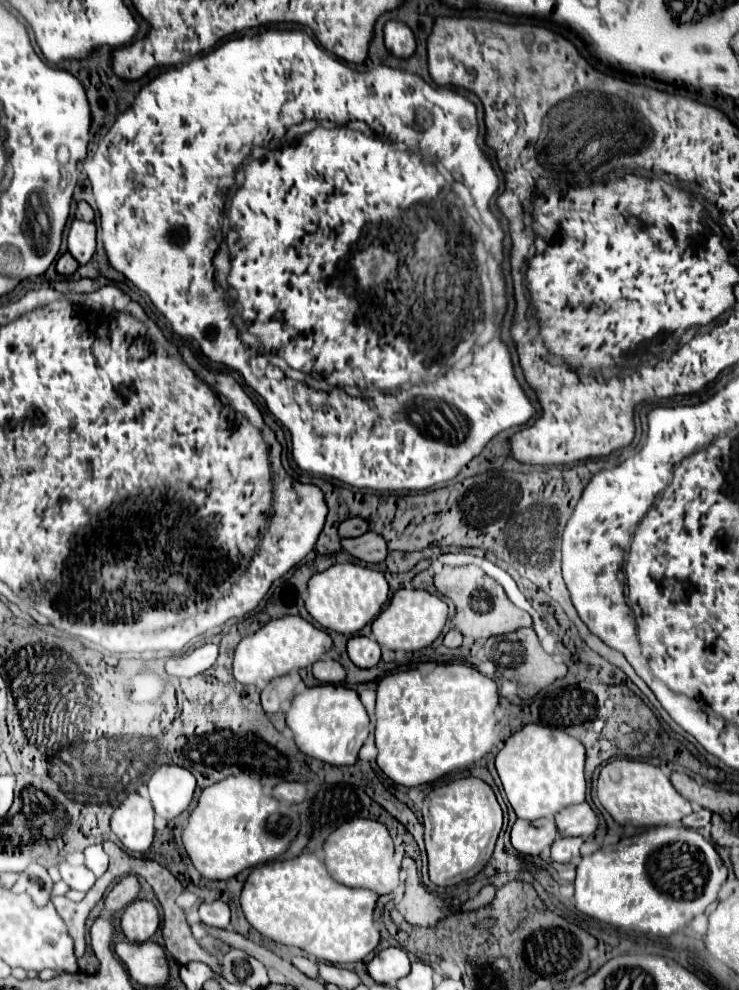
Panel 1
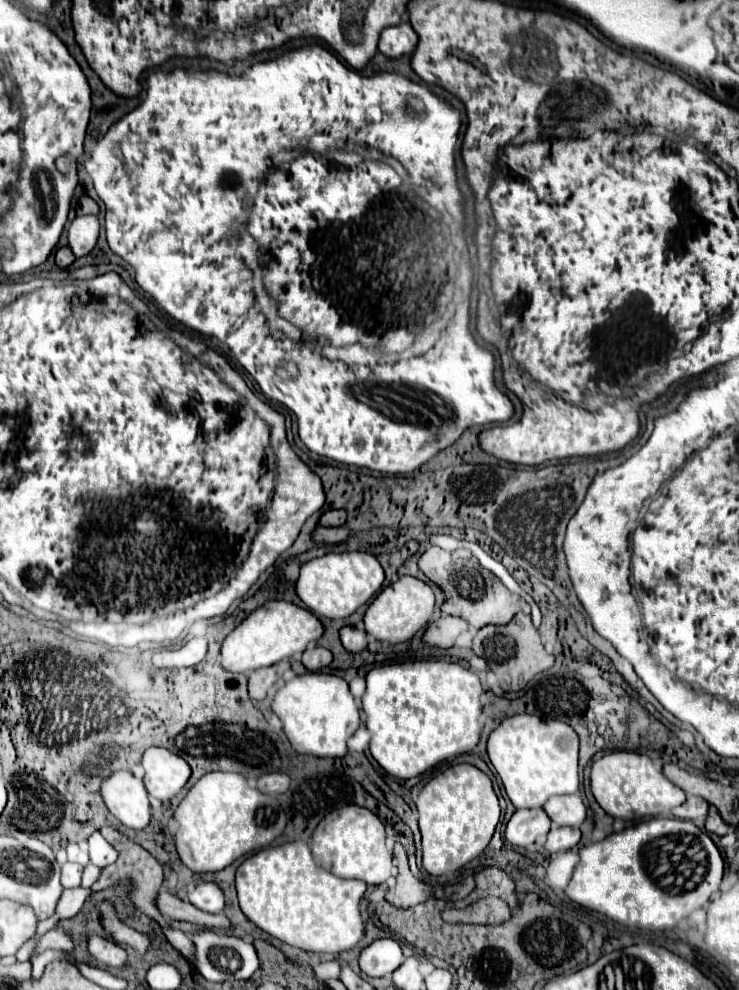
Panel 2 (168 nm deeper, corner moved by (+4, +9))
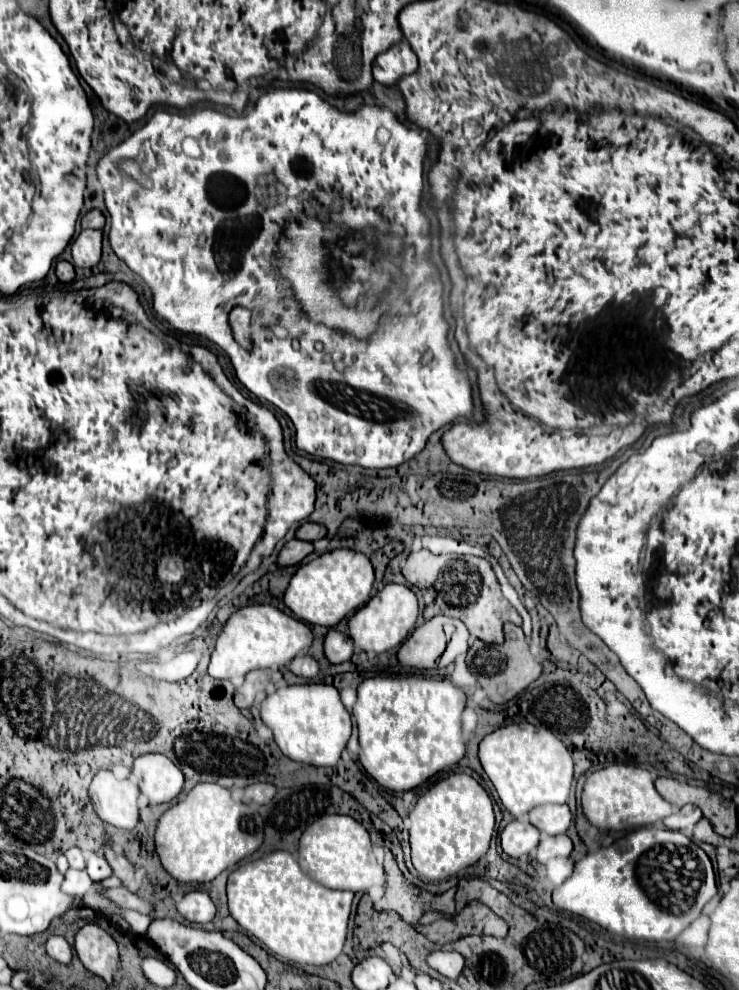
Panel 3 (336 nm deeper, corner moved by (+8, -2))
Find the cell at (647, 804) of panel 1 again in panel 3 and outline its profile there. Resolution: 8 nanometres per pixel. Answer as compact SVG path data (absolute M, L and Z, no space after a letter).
M612 764L588 776L582 790L582 810L598 830L630 830L662 820L674 812L674 806L656 792L648 770L630 764Z

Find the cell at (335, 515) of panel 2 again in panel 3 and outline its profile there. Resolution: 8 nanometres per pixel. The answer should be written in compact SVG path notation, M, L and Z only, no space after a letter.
M304 522L298 530L296 530L296 538L298 540L306 540L306 542L314 542L326 536L326 528L320 524L312 524L312 522Z

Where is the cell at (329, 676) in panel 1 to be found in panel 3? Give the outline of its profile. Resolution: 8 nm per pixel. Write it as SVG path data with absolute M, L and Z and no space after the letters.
M304 654L304 656L296 656L290 664L288 664L288 668L296 674L296 676L304 676L304 678L316 678L316 674L318 674L318 662L312 658L312 656L308 656L308 654Z

